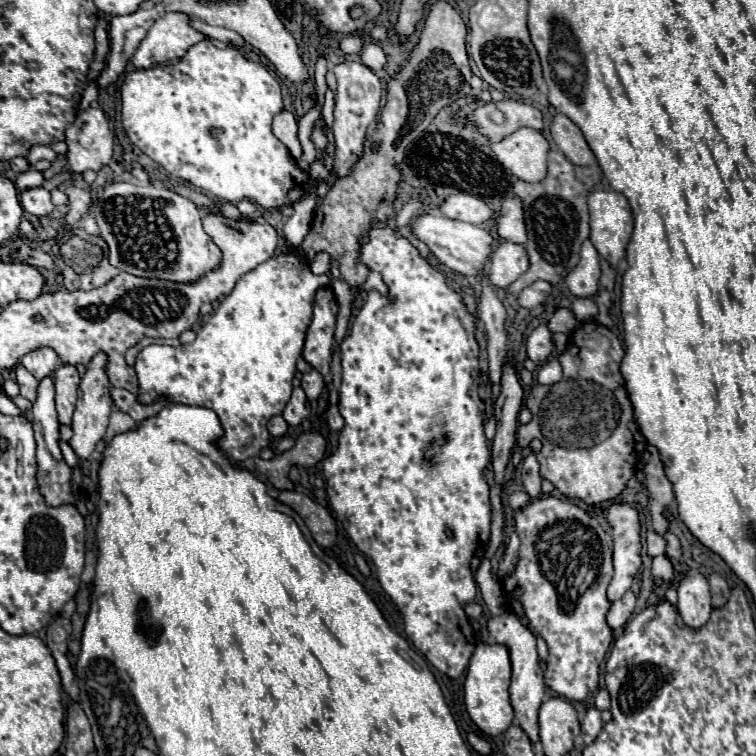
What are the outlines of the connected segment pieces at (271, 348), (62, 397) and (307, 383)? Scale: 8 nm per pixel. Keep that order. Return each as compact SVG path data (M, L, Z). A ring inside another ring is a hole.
M284 248L278 254L278 258L270 258L268 262L256 266L252 272L244 274L236 282L232 294L216 308L216 312L196 334L196 340L192 344L178 348L150 344L142 348L136 356L134 368L140 382L138 400L144 404L152 404L156 398L168 396L168 400L172 402L214 410L226 432L220 440L220 446L236 462L258 456L260 450L270 444L266 424L274 414L280 414L284 410L284 404L288 404L290 400L296 360L302 356L304 332L312 320L314 294L318 288L330 284L328 276L314 276L308 264L302 262L296 252Z
M60 364L54 372L54 386L56 386L56 410L58 420L62 424L70 424L72 412L76 406L76 392L78 392L80 376L76 366L72 364Z
M310 370L308 374L302 376L302 388L310 400L316 400L324 390L324 378L320 376L320 372Z

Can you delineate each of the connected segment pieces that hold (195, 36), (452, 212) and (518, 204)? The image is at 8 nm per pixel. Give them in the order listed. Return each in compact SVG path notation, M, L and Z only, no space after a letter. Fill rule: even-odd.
M170 12L158 18L136 48L132 64L136 68L152 68L182 58L190 46L204 40L200 32L188 26L188 20L190 18L180 12Z
M472 194L450 196L440 206L440 210L448 218L470 222L470 224L486 224L492 218L490 206L484 200L480 200L478 196L472 196Z
M518 196L506 198L502 202L502 210L498 218L498 234L510 242L520 242L520 244L526 242L524 210L522 210L522 200Z

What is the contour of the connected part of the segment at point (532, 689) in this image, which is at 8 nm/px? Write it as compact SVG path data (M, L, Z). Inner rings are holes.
M504 612L502 616L496 616L488 622L490 634L496 638L498 644L504 644L510 650L510 660L512 660L512 684L510 684L510 702L516 714L516 720L520 728L528 734L532 744L540 742L538 736L538 708L542 704L546 684L544 684L544 670L540 666L540 656L536 652L536 638L534 634L524 628L514 612Z

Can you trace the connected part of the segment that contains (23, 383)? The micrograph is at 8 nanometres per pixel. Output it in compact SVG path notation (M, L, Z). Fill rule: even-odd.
M16 364L14 374L16 374L16 382L20 384L20 396L24 396L24 398L28 398L30 402L34 402L34 400L36 400L38 380L36 380L22 364Z

